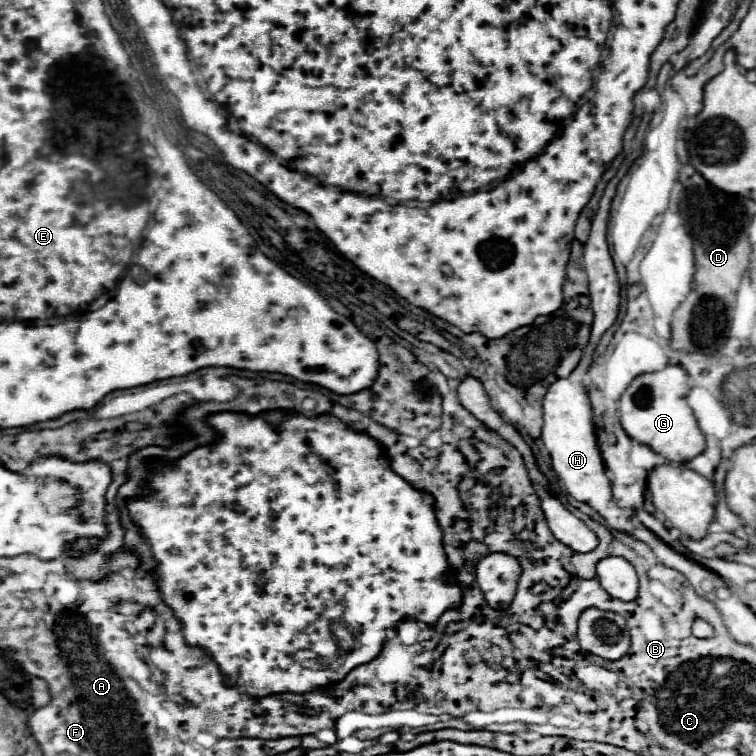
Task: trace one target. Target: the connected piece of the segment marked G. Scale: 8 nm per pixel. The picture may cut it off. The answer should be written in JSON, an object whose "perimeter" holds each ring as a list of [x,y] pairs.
{"perimeter":[[[666,365],[660,371],[638,375],[620,397],[618,411],[624,431],[634,441],[648,445],[664,459],[688,463],[706,449],[706,439],[698,427],[692,409],[686,403],[688,391],[688,373],[680,365]]]}

